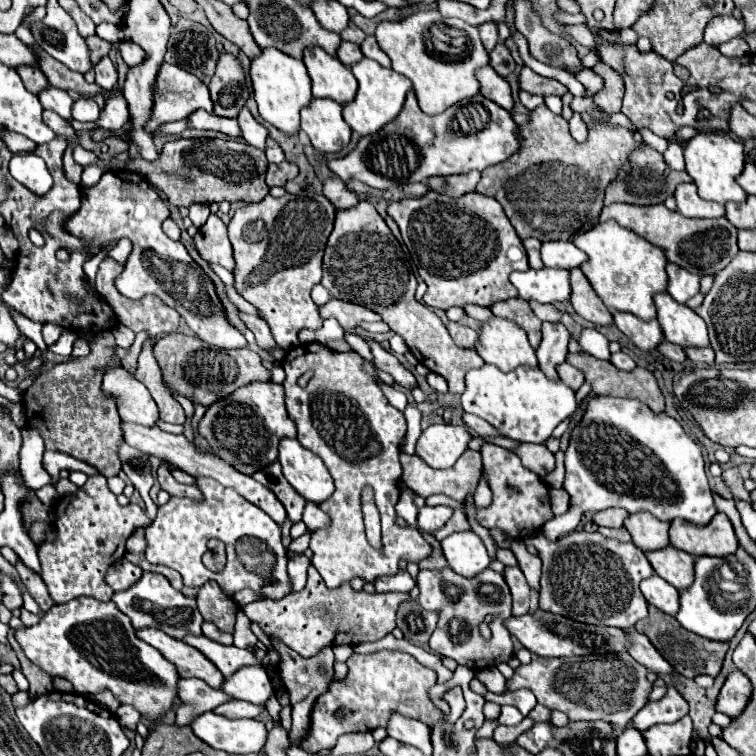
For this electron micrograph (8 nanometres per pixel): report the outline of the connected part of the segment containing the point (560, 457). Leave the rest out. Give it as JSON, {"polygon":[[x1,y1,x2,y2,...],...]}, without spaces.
{"polygon":[[558,452,558,454,556,454,556,470,547,475,545,482,555,489,560,489,563,487,564,477,564,452]]}

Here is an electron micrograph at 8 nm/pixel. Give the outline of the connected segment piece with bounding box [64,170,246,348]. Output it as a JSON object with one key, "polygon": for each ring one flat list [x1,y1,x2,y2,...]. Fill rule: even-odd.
{"polygon":[[110,170,100,178,98,184,90,188,80,186,80,202,82,206,78,212,74,212,74,216,64,222,64,230,72,236,82,238,88,256,96,256,112,242,118,242,122,238,128,238,132,242,128,262,122,274,115,279,115,286,122,296,136,300,144,294,154,294,164,304,176,308,200,340,218,348,246,346,246,338,228,324,214,292,214,284,190,258,184,244,170,240,162,232,162,222,168,218,170,210,164,198,152,184,148,184,144,176,128,170]]}

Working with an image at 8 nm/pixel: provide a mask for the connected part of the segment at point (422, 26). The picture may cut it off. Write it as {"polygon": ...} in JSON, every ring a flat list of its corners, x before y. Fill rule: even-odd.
{"polygon":[[426,10,412,14,402,22,380,22,376,28,376,42,390,58,392,70,412,80,422,112,434,116,452,104,478,94,474,70,488,64,488,52,484,50,474,26,456,18,440,18,438,10],[440,20,458,34,440,34]]}

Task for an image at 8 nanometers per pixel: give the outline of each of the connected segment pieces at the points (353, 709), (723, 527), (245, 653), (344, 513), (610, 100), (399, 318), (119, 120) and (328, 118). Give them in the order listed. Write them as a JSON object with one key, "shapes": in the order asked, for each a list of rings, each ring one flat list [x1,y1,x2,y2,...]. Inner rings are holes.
{"shapes":[[[378,650,372,654,352,654,346,664,348,682,334,682,324,696,316,698,308,736,300,742,302,750,318,752,322,748,332,748,342,734,372,732,378,726,384,728,394,710,402,716,422,720,428,726,442,718,442,712,428,698,428,688,436,684,436,672,422,666,414,656,398,650]],[[718,512,704,528,686,520,672,520,670,544,692,556,728,556,738,548,734,528,722,512]],[[186,636,182,642,200,650,224,674,224,678,232,676,242,666,258,664,252,650,242,650,236,646,224,646,224,644,218,644,214,640,208,640,206,636]],[[312,342,312,344,300,344,292,350,286,352,286,358,282,362,282,368,286,372,286,378,282,382,284,386,284,396,286,396,286,410,288,416,294,420,298,428,298,442,318,454,330,476,334,478,336,490,330,500,324,500,318,504,322,512,330,516,330,526,316,530,310,540,310,550,314,552,312,556,312,566,318,570,322,576,324,584,328,588,338,588,340,584,350,582,352,578,362,578,366,582,376,582,380,576,394,576,398,570,398,560,414,560,420,562,430,556,430,544,422,538,422,534,414,528,400,528,396,524,396,502,400,496,398,480,402,476,402,466,400,466,400,444,406,436,406,420,404,414,398,412,394,406,388,404,386,396,382,394,380,386,370,378,370,374,364,370,364,358,358,356,356,352,334,352,326,348,324,344],[312,370,310,382,302,388,298,386,298,378,306,372],[364,486,374,488,374,498,376,506,382,516,382,548,374,548,368,544,366,536,362,534,362,506,360,506,360,492]],[[598,62,592,70,604,80,604,88,594,96,594,104,598,106,598,110,620,110,624,94,624,84,620,74,602,62]],[[362,200,350,210,336,210,334,230,324,252,322,286,334,298,350,300,374,312,380,312,390,330,406,340,410,352,418,358,418,362,430,372,444,376,452,394,462,394,466,370,480,368,484,360,476,350,456,346,442,320,428,306,422,306,414,298,418,282,402,262,398,250,398,240,392,236,390,228,370,202]],[[116,88,106,98,104,108,100,110,100,116,98,116,96,122,72,122,72,128,76,132,94,130,94,128,106,128,106,130,120,132,126,122,128,122,128,104,126,104,126,100,122,96,122,90]],[[314,98,300,112,304,130,316,150,340,152,350,142,350,128,342,118,342,106,328,98]]]}

